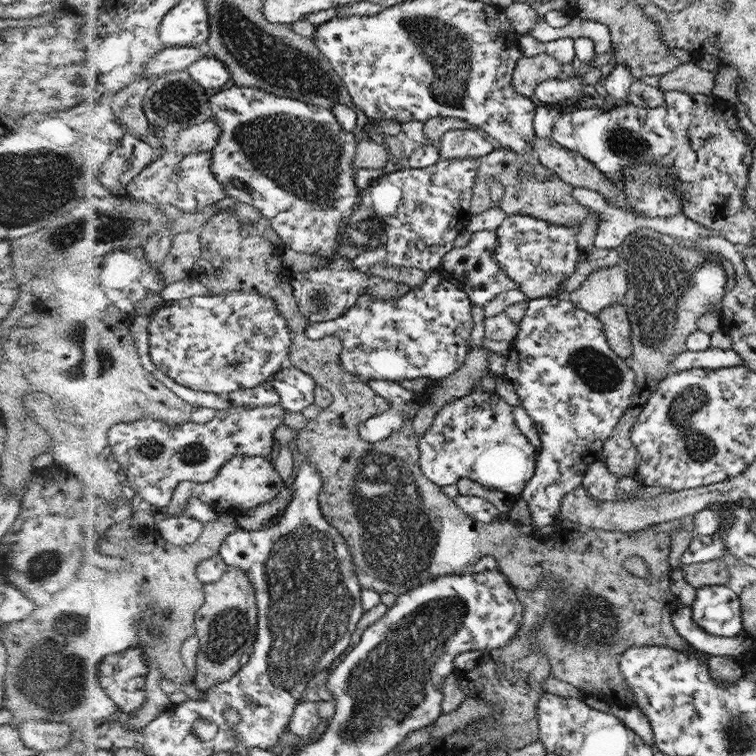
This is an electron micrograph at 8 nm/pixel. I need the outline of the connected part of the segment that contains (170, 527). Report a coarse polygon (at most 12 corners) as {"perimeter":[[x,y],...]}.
{"perimeter":[[184,514],[156,529],[172,544],[198,542],[204,522]]}

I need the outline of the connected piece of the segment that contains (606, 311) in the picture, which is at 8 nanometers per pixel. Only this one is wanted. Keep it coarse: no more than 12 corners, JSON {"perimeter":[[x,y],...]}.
{"perimeter":[[622,302],[596,315],[609,345],[623,359],[632,354],[631,326]]}

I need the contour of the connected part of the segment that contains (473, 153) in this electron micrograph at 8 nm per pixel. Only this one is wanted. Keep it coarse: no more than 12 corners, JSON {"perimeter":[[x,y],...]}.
{"perimeter":[[475,130],[446,132],[441,160],[478,160],[495,148]]}

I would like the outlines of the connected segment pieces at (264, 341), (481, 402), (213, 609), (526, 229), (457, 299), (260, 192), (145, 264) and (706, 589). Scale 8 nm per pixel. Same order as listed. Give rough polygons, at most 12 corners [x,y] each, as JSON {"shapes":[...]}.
{"shapes":[[[240,290],[150,317],[174,381],[224,394],[275,378],[293,330],[275,298]],[[478,387],[418,439],[441,487],[470,478],[519,497],[537,449],[513,406]],[[232,567],[206,585],[195,622],[202,690],[256,652],[257,588]],[[507,215],[497,265],[528,299],[580,260],[575,227]],[[430,272],[310,323],[362,381],[440,381],[471,352],[466,291]],[[233,83],[213,168],[286,248],[343,267],[360,206],[333,110]],[[144,247],[98,260],[102,288],[132,320],[170,284]],[[704,586],[692,622],[711,636],[744,630],[741,600],[727,586]]]}

